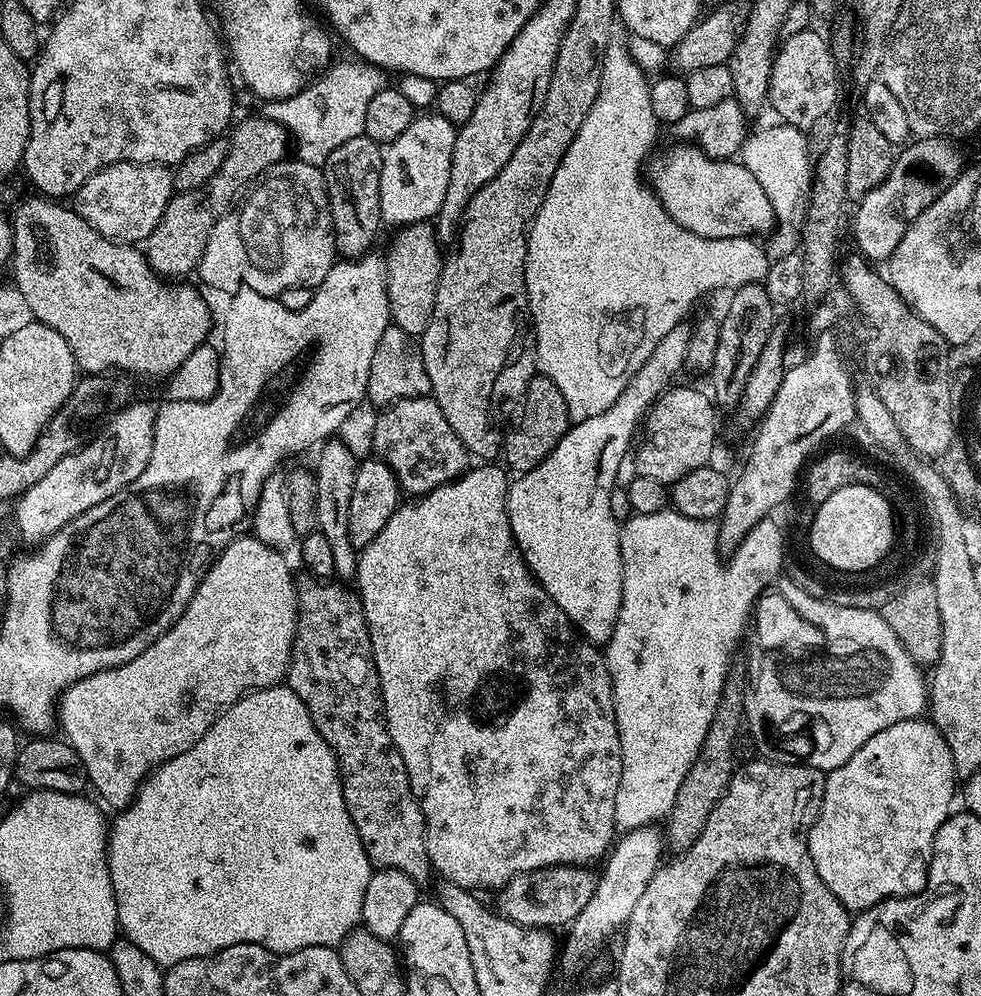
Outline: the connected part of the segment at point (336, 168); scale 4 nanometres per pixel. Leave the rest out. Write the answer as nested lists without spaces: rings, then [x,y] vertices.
[[[366,135],[343,142],[326,158],[322,171],[328,191],[332,229],[336,235],[336,250],[341,257],[365,255],[382,229],[380,219],[380,171],[384,165],[381,145]]]

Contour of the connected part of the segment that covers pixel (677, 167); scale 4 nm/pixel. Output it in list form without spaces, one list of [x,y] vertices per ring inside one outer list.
[[[676,142],[673,145],[673,148],[668,148],[661,154],[660,160],[653,162],[652,169],[650,169],[650,164],[646,176],[650,181],[652,191],[662,202],[666,214],[670,214],[670,218],[674,218],[678,226],[702,238],[714,238],[715,240],[739,236],[755,237],[756,232],[768,232],[771,228],[773,231],[776,215],[770,206],[770,200],[766,198],[766,192],[762,190],[762,186],[758,186],[754,174],[746,170],[743,162],[737,162],[735,159],[714,160],[691,142]]]

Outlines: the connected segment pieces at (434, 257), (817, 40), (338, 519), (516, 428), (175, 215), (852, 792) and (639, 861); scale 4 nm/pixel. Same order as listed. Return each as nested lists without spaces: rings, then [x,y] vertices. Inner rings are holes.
[[[428,222],[406,224],[397,232],[400,233],[386,251],[391,323],[406,335],[419,338],[426,326],[430,326],[430,314],[434,314],[434,298],[442,267],[442,244],[436,238],[435,227]]]
[[[807,30],[783,40],[772,61],[774,83],[770,92],[774,98],[776,95],[776,112],[780,115],[777,117],[801,130],[809,130],[823,116],[830,115],[840,96],[840,76],[836,73],[838,62],[832,56],[829,41],[814,31]]]
[[[329,438],[319,445],[320,457],[316,460],[314,475],[318,486],[318,506],[316,507],[317,529],[330,542],[334,554],[334,573],[341,581],[352,582],[356,579],[358,550],[348,537],[350,528],[350,493],[354,491],[354,478],[358,457],[347,449],[339,438]]]
[[[543,374],[533,376],[528,383],[519,412],[520,421],[506,432],[502,440],[503,463],[516,474],[529,472],[534,470],[534,466],[541,464],[550,454],[550,450],[558,446],[570,427],[568,407],[566,398],[562,398],[562,390],[558,390],[558,386],[554,386],[554,382],[550,382],[550,378]]]
[[[257,114],[238,124],[231,129],[227,137],[228,153],[217,173],[208,180],[202,190],[177,191],[166,206],[158,226],[154,226],[154,230],[148,235],[146,241],[148,265],[155,270],[157,276],[188,278],[191,272],[193,275],[200,267],[200,259],[210,230],[215,226],[221,213],[225,211],[226,205],[233,199],[231,196],[236,191],[239,193],[245,185],[255,181],[256,177],[262,175],[267,168],[279,164],[289,155],[289,133],[276,121],[267,120],[263,115]]]
[[[930,719],[903,720],[902,722],[894,722],[894,726],[886,726],[886,730],[878,730],[878,734],[874,734],[870,738],[870,742],[863,744],[846,763],[827,773],[820,813],[812,824],[812,829],[808,835],[810,858],[818,870],[818,878],[822,878],[822,882],[826,882],[830,894],[834,894],[834,898],[838,898],[838,902],[842,902],[842,906],[852,914],[865,912],[867,908],[881,904],[884,900],[891,900],[897,896],[914,896],[917,892],[921,892],[928,881],[928,862],[932,858],[932,843],[938,830],[948,821],[948,817],[953,811],[952,795],[955,792],[957,795],[958,775],[954,758],[951,757],[950,747],[947,746],[946,740]]]
[[[649,826],[633,832],[625,832],[613,843],[606,859],[604,869],[599,869],[594,898],[586,902],[582,914],[567,925],[568,937],[562,940],[558,952],[558,964],[566,972],[574,972],[582,967],[612,935],[619,933],[627,924],[634,906],[638,906],[638,898],[642,898],[650,878],[654,878],[656,869],[661,867],[660,855],[666,852],[666,844],[662,839],[659,827]]]

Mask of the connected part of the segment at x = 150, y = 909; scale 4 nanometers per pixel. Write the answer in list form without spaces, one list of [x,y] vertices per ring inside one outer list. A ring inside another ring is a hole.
[[[290,687],[257,688],[231,704],[216,719],[214,726],[210,726],[210,730],[206,730],[206,734],[202,734],[194,746],[190,746],[190,750],[160,765],[141,784],[131,804],[117,816],[120,817],[111,821],[108,833],[108,869],[110,882],[114,886],[119,931],[131,944],[138,946],[138,950],[154,958],[158,965],[171,966],[239,944],[257,944],[278,953],[310,946],[336,946],[361,923],[363,898],[374,873],[374,865],[362,846],[362,838],[358,838],[350,810],[346,810],[336,756],[322,734],[318,734],[302,698],[298,698]]]

